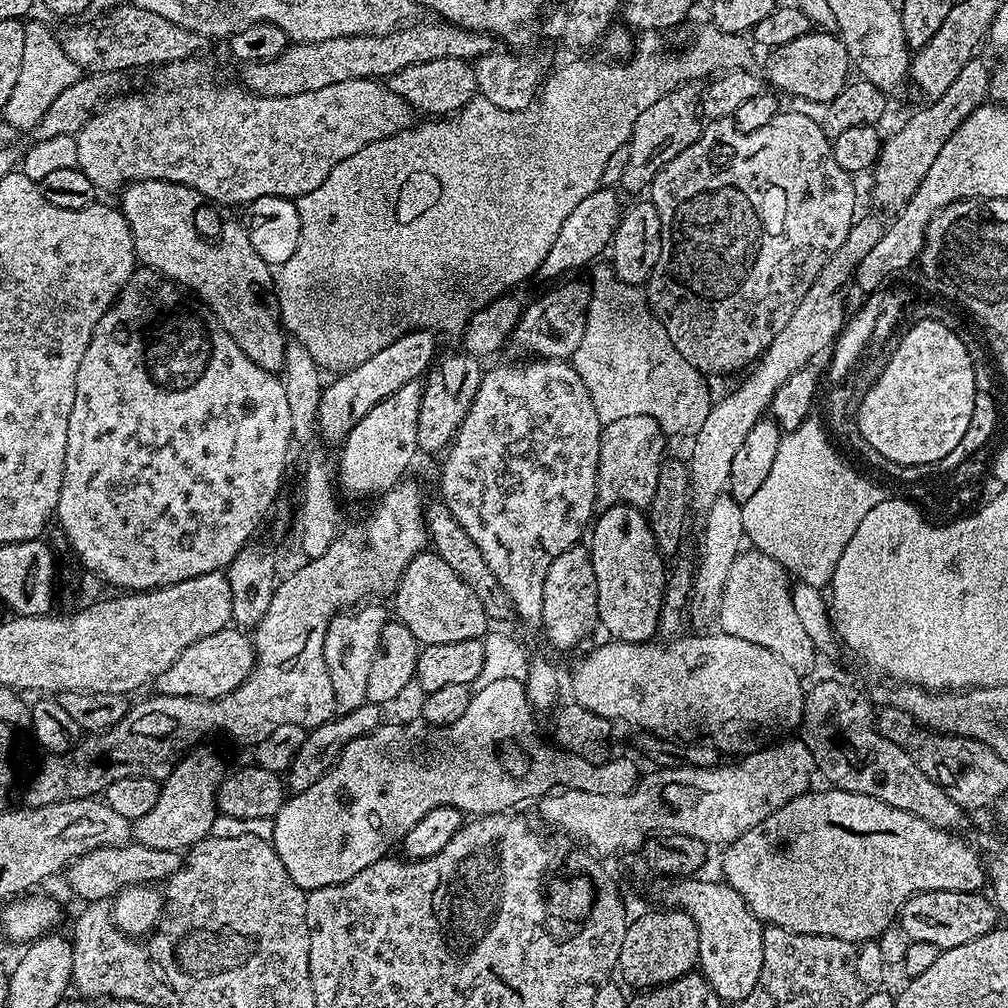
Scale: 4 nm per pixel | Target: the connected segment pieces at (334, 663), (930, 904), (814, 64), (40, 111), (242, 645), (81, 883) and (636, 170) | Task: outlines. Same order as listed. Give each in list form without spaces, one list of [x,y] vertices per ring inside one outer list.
[[[368,602],[355,610],[345,610],[335,616],[326,630],[326,642],[324,643],[324,661],[326,670],[330,674],[330,686],[334,692],[337,713],[343,714],[354,710],[366,703],[366,682],[370,678],[370,662],[374,658],[374,650],[378,644],[378,638],[382,632],[382,626],[386,619],[386,613],[379,608],[379,603]]]
[[[930,890],[929,892],[915,892],[907,902],[900,908],[898,917],[898,927],[905,932],[909,941],[917,940],[925,944],[926,942],[934,942],[937,950],[945,948],[953,948],[954,946],[962,946],[966,942],[974,942],[974,938],[982,938],[982,934],[990,934],[1001,923],[1002,917],[1000,911],[997,910],[995,903],[987,895],[983,896],[983,891],[977,890],[974,892],[955,892],[954,890]]]
[[[813,30],[802,38],[794,38],[794,42],[786,42],[786,46],[778,46],[767,53],[769,85],[781,88],[800,100],[813,100],[819,106],[827,105],[839,94],[844,85],[849,83],[850,61],[847,50],[838,35]]]
[[[42,18],[27,19],[24,25],[22,65],[18,74],[14,90],[7,100],[7,106],[2,109],[7,122],[22,130],[35,129],[45,112],[53,105],[64,90],[69,89],[83,77],[83,69],[60,48],[56,39],[56,32],[52,30],[48,21]]]
[[[234,626],[200,637],[186,646],[165,672],[154,680],[155,691],[161,696],[189,696],[195,700],[217,700],[232,692],[252,673],[256,650],[251,639]]]
[[[135,842],[121,844],[114,848],[90,848],[81,851],[67,865],[68,884],[81,896],[81,901],[108,900],[129,886],[146,884],[150,880],[163,881],[173,876],[181,866],[179,855],[170,850],[154,850]]]
[[[676,86],[658,96],[656,101],[642,114],[638,114],[636,125],[632,127],[630,137],[630,162],[626,165],[620,184],[623,191],[640,192],[649,187],[654,177],[662,171],[669,162],[678,158],[682,150],[696,143],[702,131],[701,113],[698,111],[698,92],[688,88],[692,86]]]

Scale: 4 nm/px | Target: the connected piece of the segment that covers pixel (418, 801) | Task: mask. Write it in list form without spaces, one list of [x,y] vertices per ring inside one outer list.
[[[521,681],[490,682],[479,691],[473,695],[470,706],[466,706],[466,714],[462,714],[458,722],[449,728],[429,727],[428,736],[420,726],[384,722],[374,731],[354,737],[341,749],[336,763],[322,778],[301,787],[297,796],[289,795],[285,799],[272,820],[270,843],[286,868],[286,874],[290,874],[299,888],[311,890],[344,884],[354,878],[354,874],[362,874],[366,866],[385,859],[391,853],[388,851],[395,844],[397,847],[405,834],[431,808],[440,804],[459,808],[464,814],[487,814],[512,810],[523,800],[543,798],[557,786],[611,796],[625,796],[636,788],[638,771],[634,761],[620,756],[617,760],[609,758],[603,764],[591,764],[540,740],[540,732],[536,729],[537,717],[528,704],[528,695]]]

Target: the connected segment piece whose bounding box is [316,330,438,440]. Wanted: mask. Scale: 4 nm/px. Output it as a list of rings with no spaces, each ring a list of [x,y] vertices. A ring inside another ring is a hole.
[[[413,330],[400,336],[390,346],[386,346],[374,358],[367,358],[358,366],[341,372],[335,377],[333,384],[325,383],[320,393],[320,401],[316,410],[316,428],[324,440],[331,436],[343,438],[350,434],[350,430],[361,420],[378,402],[390,398],[402,386],[412,380],[420,380],[431,367],[438,355],[436,349],[437,337],[428,330]]]

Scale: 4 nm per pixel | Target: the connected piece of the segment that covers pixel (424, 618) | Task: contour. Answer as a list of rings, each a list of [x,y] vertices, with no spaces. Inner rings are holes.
[[[431,550],[418,553],[406,566],[394,593],[395,600],[395,619],[403,622],[421,645],[479,640],[490,628],[490,617],[484,612],[478,594]]]

